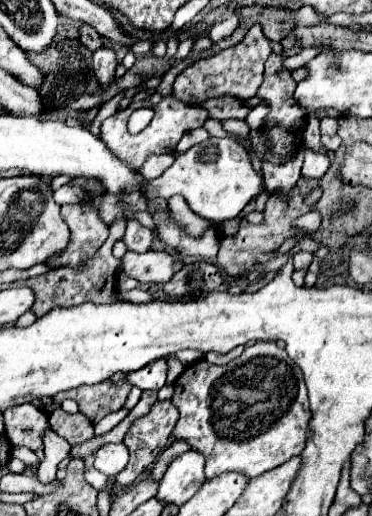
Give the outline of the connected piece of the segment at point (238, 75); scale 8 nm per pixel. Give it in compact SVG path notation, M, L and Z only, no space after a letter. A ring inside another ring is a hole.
M251 27L251 31L247 31L247 35L243 37L243 41L231 49L225 49L221 53L217 53L215 57L209 59L201 59L195 65L191 65L189 69L185 69L173 83L173 97L187 103L187 105L201 105L203 101L215 99L215 97L223 97L223 95L231 95L235 99L251 99L257 95L257 89L263 83L263 65L267 61L267 57L271 55L271 43L265 39L261 27ZM193 93L205 93L199 97L193 97Z

